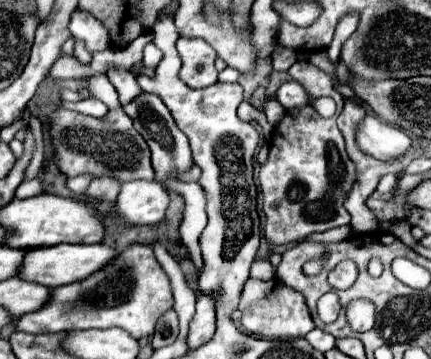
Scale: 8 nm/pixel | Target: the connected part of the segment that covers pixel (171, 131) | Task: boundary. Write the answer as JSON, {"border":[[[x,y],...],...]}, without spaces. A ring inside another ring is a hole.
{"border":[[[142,92],[134,102],[128,102],[124,106],[124,112],[132,118],[136,130],[142,134],[142,138],[146,140],[146,144],[152,150],[152,166],[156,170],[156,180],[158,182],[162,182],[166,186],[166,178],[170,178],[170,176],[176,178],[176,172],[188,170],[192,166],[188,138],[178,130],[170,110],[166,108],[166,104],[156,94]]]}

